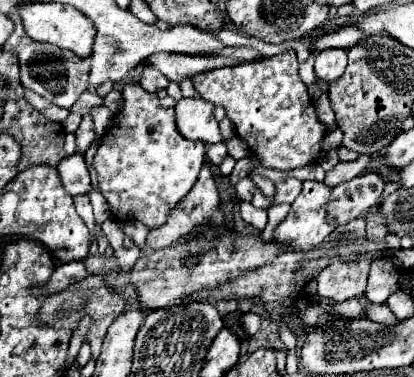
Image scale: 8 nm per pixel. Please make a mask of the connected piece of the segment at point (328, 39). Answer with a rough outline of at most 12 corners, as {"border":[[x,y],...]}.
{"border":[[342,29],[316,41],[316,49],[348,49],[362,39],[360,29]]}

